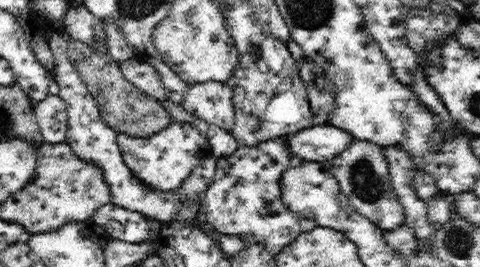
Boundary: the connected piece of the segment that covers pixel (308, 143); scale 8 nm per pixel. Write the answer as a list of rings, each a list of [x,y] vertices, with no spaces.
[[[325,124],[284,136],[282,140],[297,160],[326,163],[346,151],[353,138],[348,131]]]

